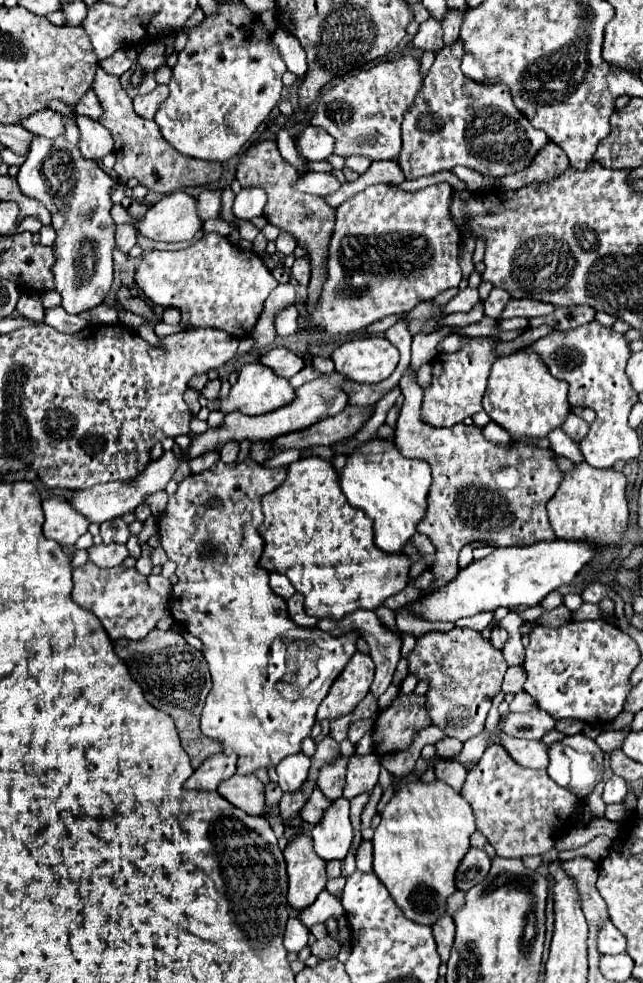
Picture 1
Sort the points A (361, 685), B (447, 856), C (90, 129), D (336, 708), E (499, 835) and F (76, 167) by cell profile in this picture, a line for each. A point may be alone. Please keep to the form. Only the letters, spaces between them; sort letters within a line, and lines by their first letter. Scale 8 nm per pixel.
A D
B
C
E
F

